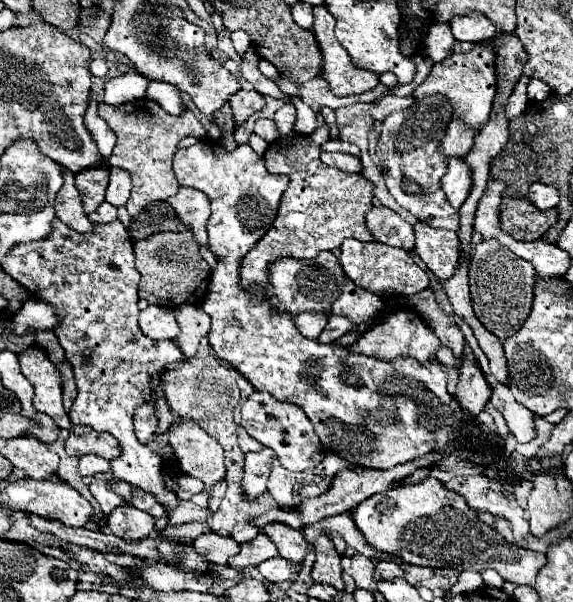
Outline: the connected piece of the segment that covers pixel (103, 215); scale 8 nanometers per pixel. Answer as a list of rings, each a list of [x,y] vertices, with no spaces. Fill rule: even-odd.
[[[104,201],[98,207],[98,211],[94,211],[94,213],[88,215],[88,219],[94,221],[94,223],[110,223],[114,217],[116,217],[116,207],[112,203],[108,203],[108,201]]]

